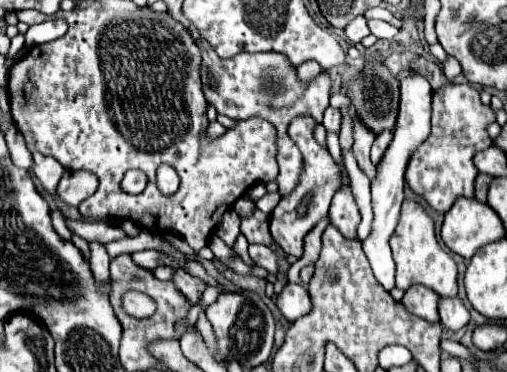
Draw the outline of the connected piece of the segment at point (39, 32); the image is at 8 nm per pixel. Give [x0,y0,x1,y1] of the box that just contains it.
[26,20,68,48]

